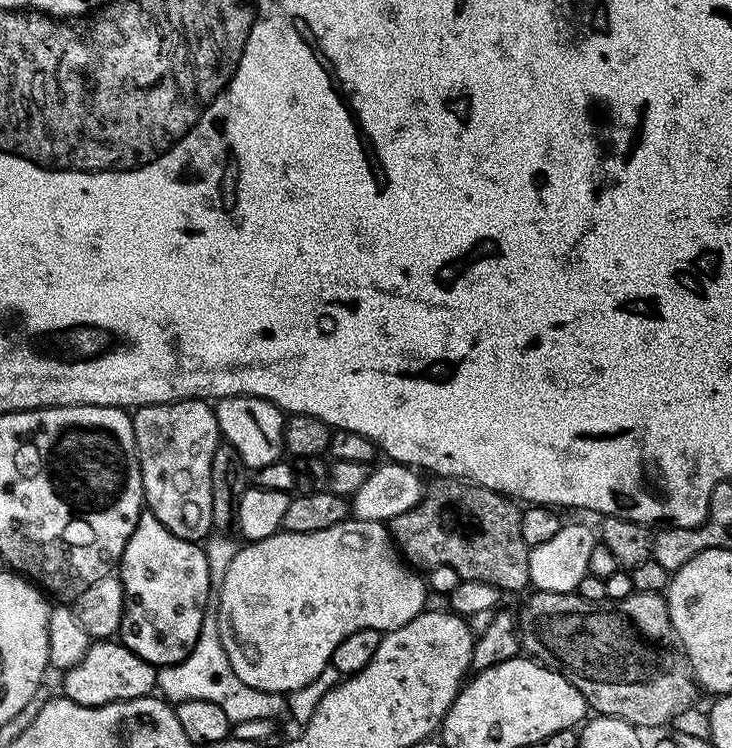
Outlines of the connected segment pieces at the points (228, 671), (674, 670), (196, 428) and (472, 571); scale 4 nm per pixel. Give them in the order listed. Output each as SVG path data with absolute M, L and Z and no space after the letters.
M228 534L211 535L204 544L207 554L207 569L210 570L210 588L207 591L206 606L204 607L202 628L198 634L194 650L180 663L165 665L157 671L157 689L161 697L173 705L184 701L208 701L217 703L230 718L232 724L250 722L251 719L266 718L273 722L278 718L288 716L288 699L281 692L254 690L247 686L238 674L234 674L233 666L226 656L225 647L222 646L221 632L218 630L218 603L221 601L221 586L230 562L234 560L240 547L239 541Z
M571 592L531 593L533 596L518 611L520 647L525 657L562 674L579 690L589 709L601 716L622 718L637 730L667 725L682 710L693 707L698 693L692 668L684 655L670 622L668 601L658 592L637 592L627 596L622 606L591 604Z
M175 400L169 404L142 404L131 417L147 511L152 512L170 534L183 540L203 541L213 531L210 466L214 462L214 450L222 443L215 407L206 400Z
M461 479L433 481L418 506L390 522L392 539L401 557L420 570L453 567L461 580L486 582L504 594L527 589L530 581L524 577L524 564L530 549L522 542L521 509L501 492L478 483L471 485L473 494L468 494L469 485Z

